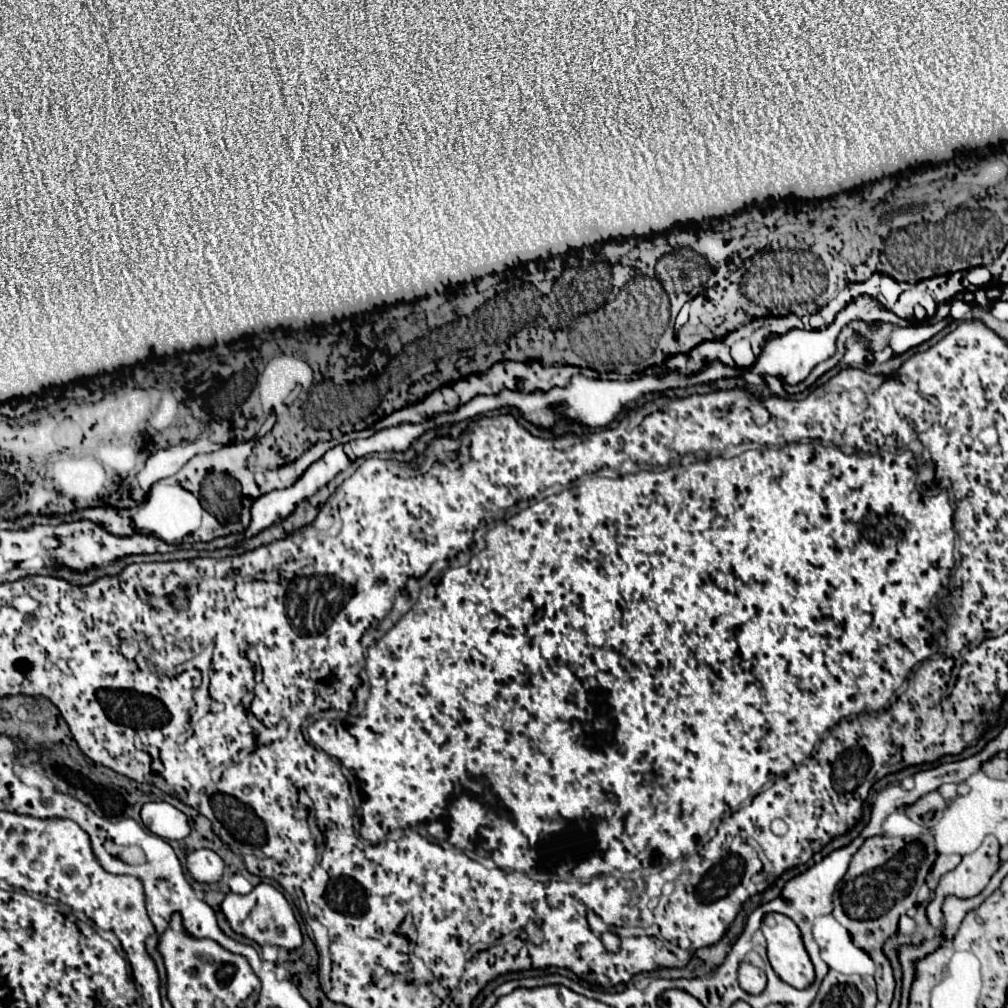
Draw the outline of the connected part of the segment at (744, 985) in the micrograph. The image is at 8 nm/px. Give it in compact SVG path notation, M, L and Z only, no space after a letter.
M742 962L738 970L738 982L744 992L760 994L766 988L766 974L760 968L752 966L750 962Z

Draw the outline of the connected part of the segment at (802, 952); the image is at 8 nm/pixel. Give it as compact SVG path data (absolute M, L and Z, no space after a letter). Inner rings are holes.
M766 914L762 920L762 934L768 944L768 960L774 972L798 990L808 988L814 980L814 968L798 926L788 916Z

